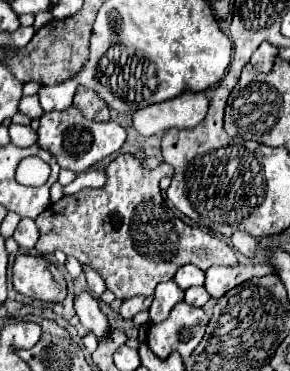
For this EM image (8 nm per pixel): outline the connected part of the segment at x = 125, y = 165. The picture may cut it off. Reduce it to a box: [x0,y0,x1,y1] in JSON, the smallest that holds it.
[35,154,237,300]

